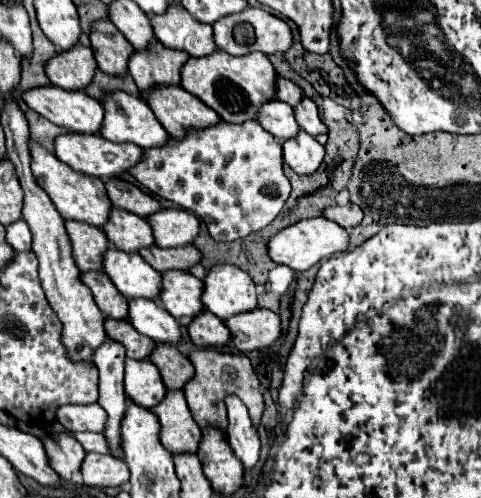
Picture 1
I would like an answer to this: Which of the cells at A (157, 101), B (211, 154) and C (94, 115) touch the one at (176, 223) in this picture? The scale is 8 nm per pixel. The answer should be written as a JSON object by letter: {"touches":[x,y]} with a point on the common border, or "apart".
{"A":"apart","B":{"touches":[189,212]},"C":"apart"}

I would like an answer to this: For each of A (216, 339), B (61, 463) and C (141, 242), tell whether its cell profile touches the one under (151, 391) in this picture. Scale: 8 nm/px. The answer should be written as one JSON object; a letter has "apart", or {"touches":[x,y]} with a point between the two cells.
{"A":"apart","B":"apart","C":"apart"}

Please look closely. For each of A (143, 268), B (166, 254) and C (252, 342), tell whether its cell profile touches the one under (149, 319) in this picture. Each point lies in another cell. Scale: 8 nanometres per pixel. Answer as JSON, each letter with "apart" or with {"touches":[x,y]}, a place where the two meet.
{"A":{"touches":[143,298]},"B":"apart","C":"apart"}

